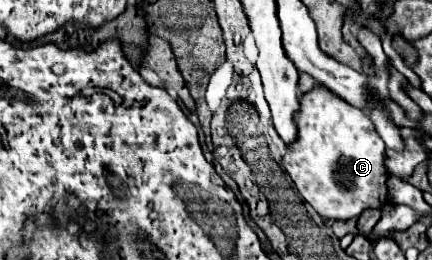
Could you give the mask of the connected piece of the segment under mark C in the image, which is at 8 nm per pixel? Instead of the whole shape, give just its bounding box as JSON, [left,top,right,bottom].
[285,83,389,219]

